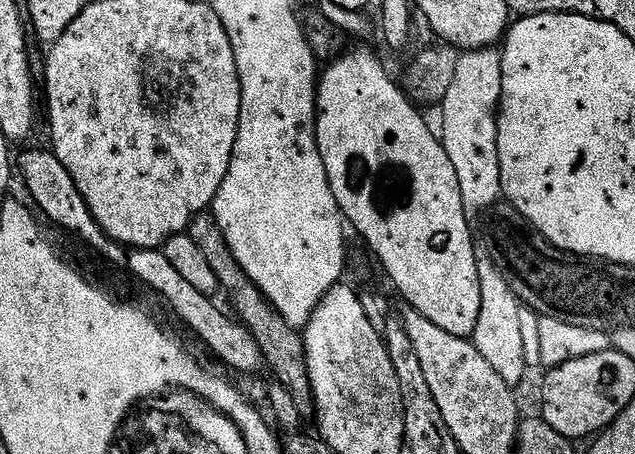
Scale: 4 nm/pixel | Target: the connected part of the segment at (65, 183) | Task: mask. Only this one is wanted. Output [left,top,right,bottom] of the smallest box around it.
[17,149,266,375]

